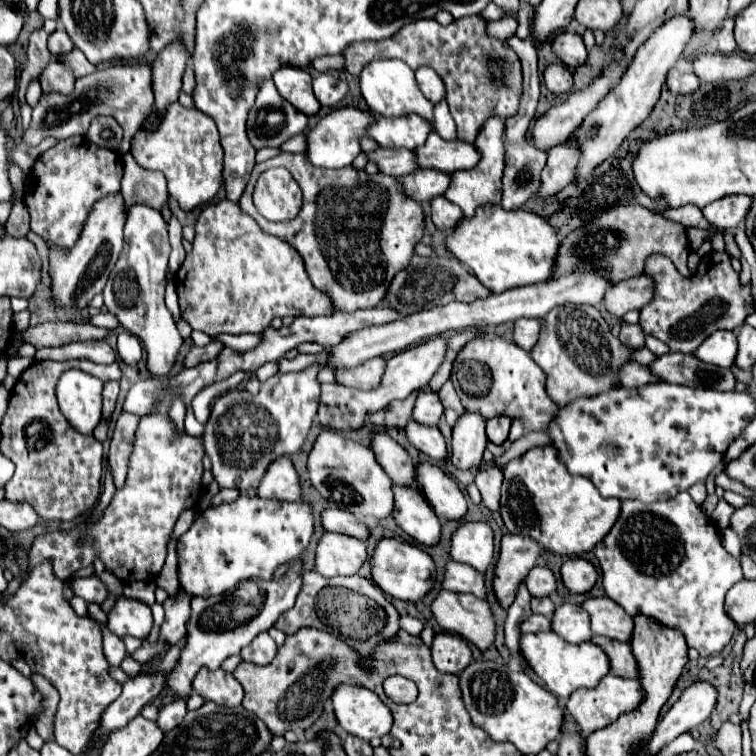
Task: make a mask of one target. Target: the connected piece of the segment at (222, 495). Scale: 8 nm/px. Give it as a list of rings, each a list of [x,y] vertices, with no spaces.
[[[221,489],[213,499],[211,499],[211,505],[221,505],[225,501],[235,501],[239,497],[239,491],[237,489]]]

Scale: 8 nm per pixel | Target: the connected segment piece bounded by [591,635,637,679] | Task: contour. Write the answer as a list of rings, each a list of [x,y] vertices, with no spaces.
[[[593,635],[591,643],[593,641],[601,649],[605,649],[605,653],[609,657],[609,665],[611,665],[611,673],[613,675],[625,677],[625,679],[637,679],[637,663],[635,663],[635,657],[631,655],[629,643],[613,641],[613,639],[599,637],[599,635]]]

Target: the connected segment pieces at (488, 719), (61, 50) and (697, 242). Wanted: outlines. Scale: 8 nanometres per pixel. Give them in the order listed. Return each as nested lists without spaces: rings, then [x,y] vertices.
[[[473,661],[459,679],[465,709],[473,723],[485,729],[493,739],[513,743],[523,755],[537,755],[549,741],[559,737],[565,715],[563,703],[525,673],[513,673],[495,661]]]
[[[57,27],[57,31],[49,35],[49,51],[51,51],[51,55],[55,55],[55,57],[65,55],[71,49],[73,49],[73,45],[71,45],[71,39],[67,37],[67,31]]]
[[[688,228],[687,229],[687,238],[689,241],[689,247],[691,250],[696,251],[707,237],[708,231],[697,229],[697,228]]]

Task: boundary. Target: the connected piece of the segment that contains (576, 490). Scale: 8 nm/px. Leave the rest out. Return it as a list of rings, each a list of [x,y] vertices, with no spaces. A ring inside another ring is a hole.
[[[551,445],[533,447],[523,457],[513,459],[503,469],[503,487],[501,487],[501,517],[509,533],[531,537],[539,547],[555,555],[581,555],[591,551],[615,525],[621,511],[619,499],[603,499],[595,485],[587,477],[573,477],[565,463],[559,461],[559,451]]]

